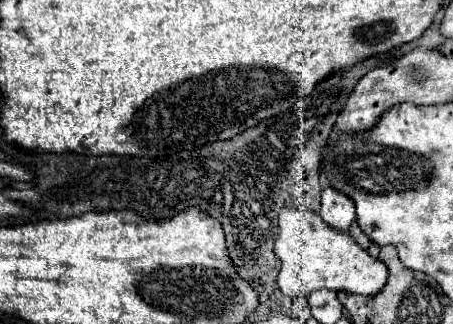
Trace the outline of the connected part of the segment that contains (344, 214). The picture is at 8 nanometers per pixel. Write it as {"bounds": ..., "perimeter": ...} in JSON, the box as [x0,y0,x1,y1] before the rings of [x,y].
{"bounds":[319,187,355,233],"perimeter":[[[327,187],[321,193],[321,213],[319,215],[329,227],[347,233],[351,223],[355,221],[355,207],[347,195],[337,193],[333,187]]]}

